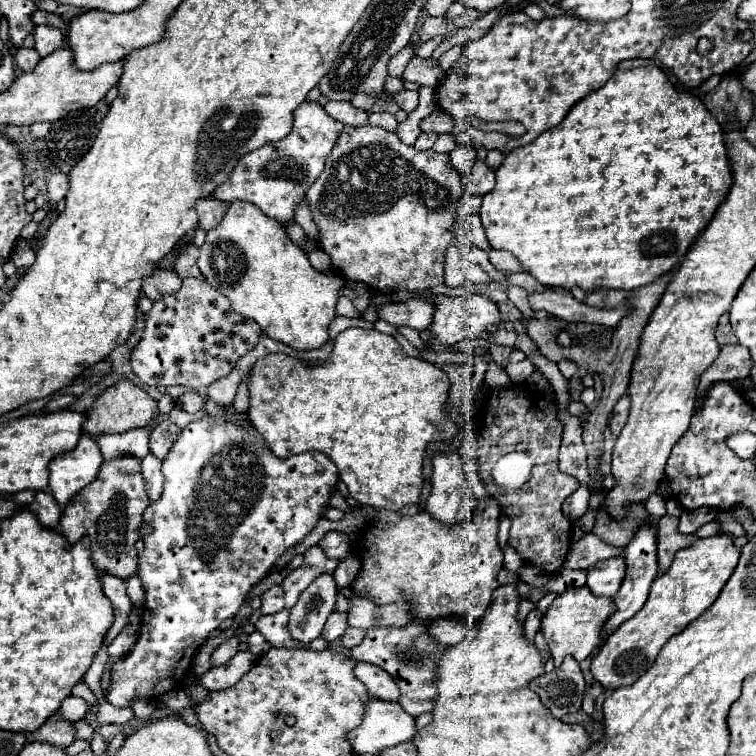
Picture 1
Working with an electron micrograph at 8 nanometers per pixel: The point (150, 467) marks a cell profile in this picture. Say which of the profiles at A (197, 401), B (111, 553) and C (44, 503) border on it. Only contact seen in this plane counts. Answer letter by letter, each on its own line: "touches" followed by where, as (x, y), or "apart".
A: apart
B: touches (144, 480)
C: apart

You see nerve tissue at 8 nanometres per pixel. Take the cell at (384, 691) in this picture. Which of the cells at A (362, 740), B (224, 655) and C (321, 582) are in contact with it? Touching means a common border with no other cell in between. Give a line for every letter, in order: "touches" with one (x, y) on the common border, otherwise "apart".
A: touches (384, 700)
B: apart
C: apart

